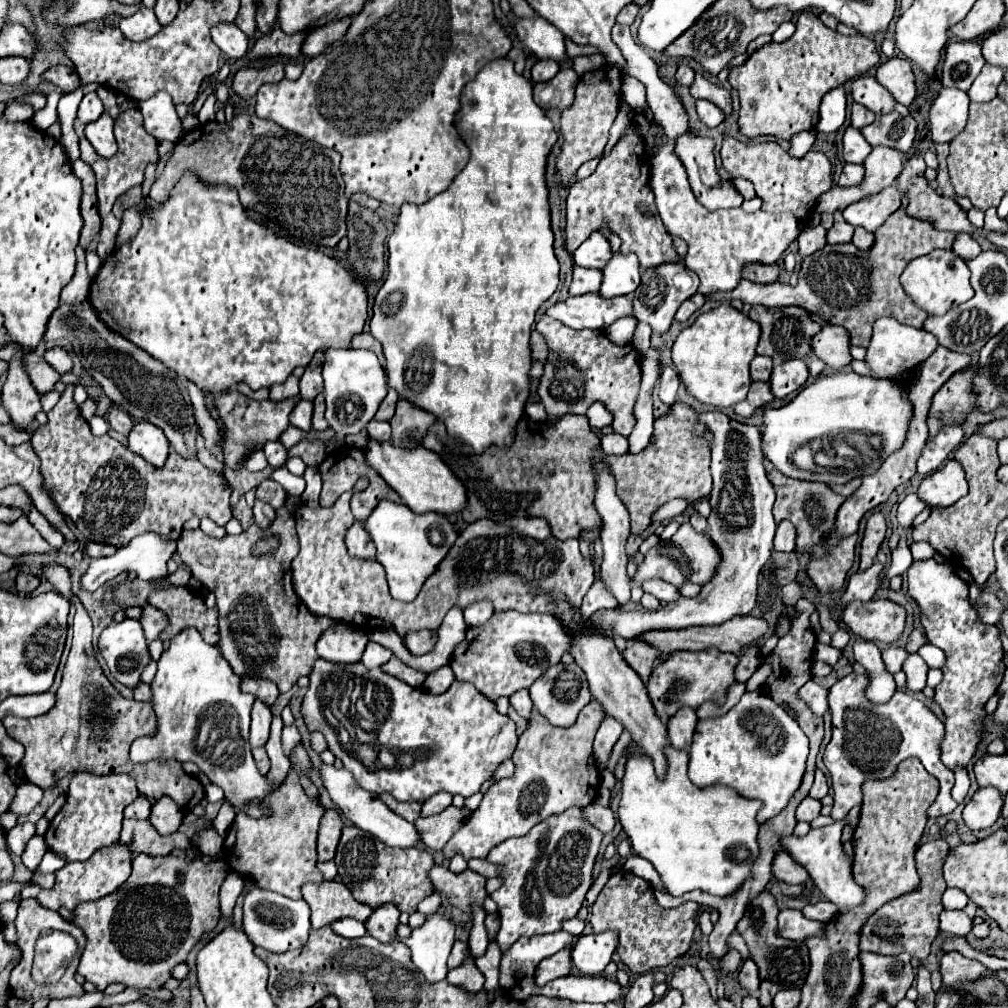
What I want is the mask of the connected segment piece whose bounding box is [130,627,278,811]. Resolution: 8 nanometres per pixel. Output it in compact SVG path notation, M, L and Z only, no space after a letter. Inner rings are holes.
M186 627L186 631L180 631L170 641L170 647L158 659L158 671L150 689L156 731L154 735L134 739L130 747L130 759L134 763L168 759L182 763L192 761L212 783L224 789L236 811L242 811L248 801L258 801L278 787L258 773L250 755L248 727L250 709L256 701L254 695L240 691L240 677L232 671L230 663L222 659L218 647L202 639L198 629ZM210 729L224 729L224 733L212 733Z

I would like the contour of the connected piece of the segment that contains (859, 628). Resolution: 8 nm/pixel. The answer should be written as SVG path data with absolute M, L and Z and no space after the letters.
M870 599L866 603L850 603L842 621L852 633L874 643L896 643L906 629L906 609L890 599Z

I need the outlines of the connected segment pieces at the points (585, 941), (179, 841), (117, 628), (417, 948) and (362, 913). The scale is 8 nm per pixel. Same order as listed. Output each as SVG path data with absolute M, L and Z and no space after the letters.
M616 931L580 935L572 947L572 967L580 975L600 975L618 945Z
M124 819L120 841L126 843L134 853L146 853L146 855L168 855L174 847L188 847L188 837L180 831L164 837L158 835L150 821L136 821L136 819Z
M124 619L122 623L108 625L100 635L98 647L112 677L130 689L136 687L150 659L140 621Z
M434 913L426 919L426 923L418 929L412 931L412 935L406 939L400 939L402 942L412 951L412 963L416 965L416 969L426 977L426 981L442 981L448 973L448 955L450 955L450 949L452 949L452 943L454 943L454 923L450 919L446 919L442 913Z
M322 881L322 883L306 883L302 885L302 897L310 905L312 911L312 929L320 929L330 925L342 917L354 917L358 921L366 921L372 909L364 903L358 903L350 889L338 881Z

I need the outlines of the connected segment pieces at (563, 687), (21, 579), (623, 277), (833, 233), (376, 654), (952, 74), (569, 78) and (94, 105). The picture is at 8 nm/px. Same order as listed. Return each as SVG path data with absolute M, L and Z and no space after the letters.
M558 663L554 667L550 667L548 671L542 673L540 679L534 681L534 685L530 687L530 697L534 701L534 707L536 711L546 717L550 723L574 723L580 709L584 705L590 703L592 699L592 693L588 689L588 683L586 683L586 675L584 671L572 663L572 665L564 665L564 663Z
M20 571L16 577L16 589L20 593L32 593L40 585L40 577L30 571Z
M616 253L602 271L604 271L604 281L600 287L602 297L630 295L640 285L640 263L636 255L624 257Z
M834 213L834 227L826 233L828 243L848 243L852 239L854 227L850 223L844 223L842 213Z
M368 643L364 649L364 655L362 655L362 663L364 663L364 667L374 669L374 667L382 667L384 663L388 663L390 657L392 657L390 649L382 647L380 643Z
M954 41L946 47L942 85L968 91L984 67L980 45L974 41Z
M572 67L560 69L560 73L546 81L546 83L536 83L534 85L534 99L542 107L556 107L556 109L568 109L574 101L574 89L578 83L578 75L574 73Z
M86 93L80 107L78 107L78 119L82 123L96 121L104 113L104 105L96 93Z

